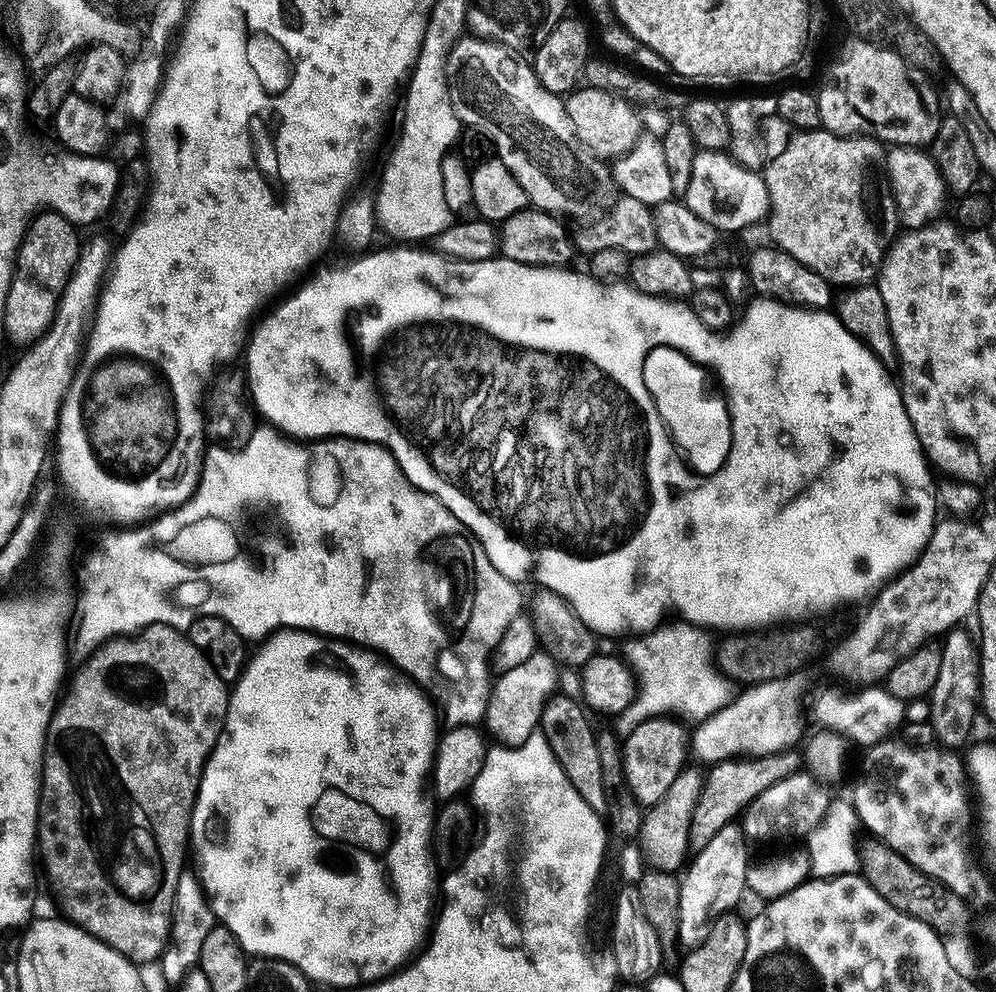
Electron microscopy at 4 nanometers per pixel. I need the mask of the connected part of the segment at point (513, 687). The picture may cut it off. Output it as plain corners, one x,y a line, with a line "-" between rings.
538,650
533,656
526,658
526,662
514,666
514,670
506,670
495,677
486,696
488,709
484,712
484,720
488,723
489,730
502,743
510,746
524,744
532,737
533,732
539,729
542,710
557,691
556,667
558,664
549,653
548,656
544,650

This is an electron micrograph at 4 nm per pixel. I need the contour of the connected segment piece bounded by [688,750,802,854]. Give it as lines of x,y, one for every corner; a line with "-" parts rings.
785,750
759,758
729,758
713,763
711,768
712,774
707,775
690,818
688,846
696,854
706,846
706,842
710,842
710,838
714,838
714,834
718,834
718,830
722,830
722,826
733,823
752,800
762,794
762,790
801,771
802,756
799,751

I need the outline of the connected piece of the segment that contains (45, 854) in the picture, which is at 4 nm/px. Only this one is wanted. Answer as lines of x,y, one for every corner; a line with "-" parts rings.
152,624
150,627
143,629
139,634
131,638
112,638
107,642
101,643
100,648
80,669
76,672
76,677
72,680
72,685
68,688
68,693
64,696
64,701
55,705
52,720
48,723
48,733
44,735
44,766
42,769
42,783
40,785
40,815
38,817
38,860
44,863
44,872
48,875
48,880
52,883
52,888
56,891
56,900
60,903
60,908
65,917
77,924
84,932
89,932
91,936
103,942
106,946
113,948
118,954
122,954
126,959
132,961
137,966
145,966
151,962
159,961
164,955
164,949
170,943
170,925
172,922
172,899
174,890
178,886
178,878
186,871
184,864
184,848
189,847
190,833
192,830
192,811
196,805
196,795
200,789
200,777
204,774
204,767
208,765
208,757
216,748
216,743
220,740
220,733
224,731
226,714
228,713
228,698
230,695
229,685
225,684
222,678
218,678
218,670
214,670
212,663
208,661
208,655
194,642
190,642
187,635
179,628
172,628
168,624

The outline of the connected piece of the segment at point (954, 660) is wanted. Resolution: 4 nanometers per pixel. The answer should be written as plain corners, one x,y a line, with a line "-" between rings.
957,626
947,633
942,640
942,671
938,674
938,682
934,682
930,693
930,729
937,736
939,743
945,749
959,749
959,744
969,743
968,735
972,732
972,723
978,716
978,701
980,700
980,659
978,648
963,632
963,627

